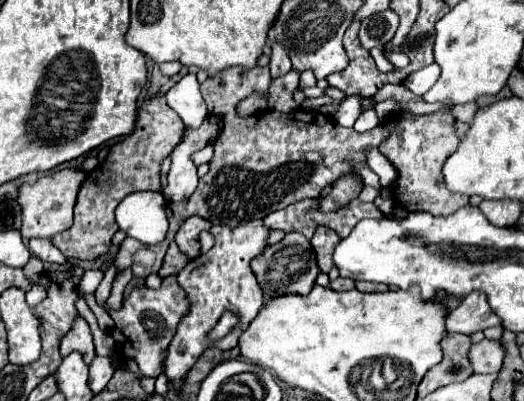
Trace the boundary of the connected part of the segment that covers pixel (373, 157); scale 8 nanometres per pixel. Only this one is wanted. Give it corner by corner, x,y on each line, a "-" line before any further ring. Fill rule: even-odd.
371,149
371,151
367,153
367,165
379,175
381,187
391,187
393,179
397,179
397,171
395,171
393,165
387,161
387,157
381,155
377,149

